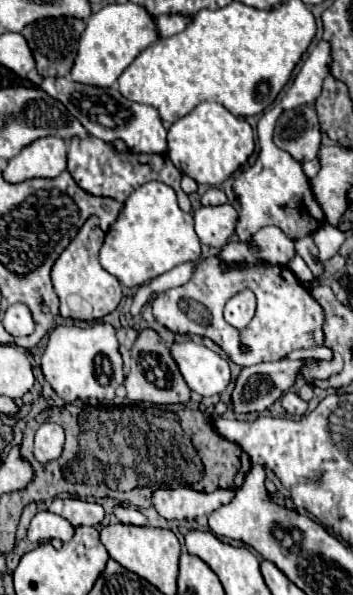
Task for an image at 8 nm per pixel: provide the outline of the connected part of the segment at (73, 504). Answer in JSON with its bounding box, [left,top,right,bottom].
[49,497,103,527]

